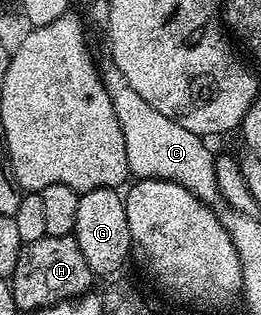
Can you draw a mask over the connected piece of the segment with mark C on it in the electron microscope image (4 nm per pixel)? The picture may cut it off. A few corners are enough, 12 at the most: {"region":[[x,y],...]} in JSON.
{"region":[[116,63],[102,66],[133,179],[220,198],[199,134],[146,104]]}

